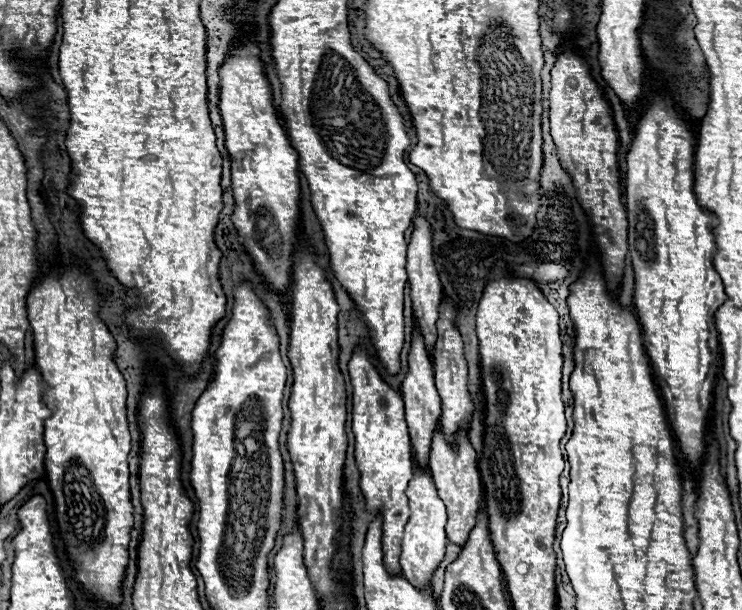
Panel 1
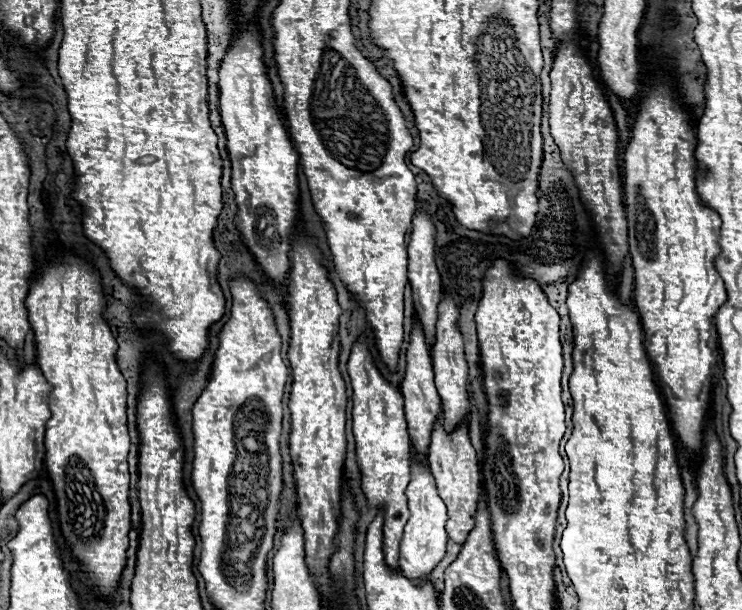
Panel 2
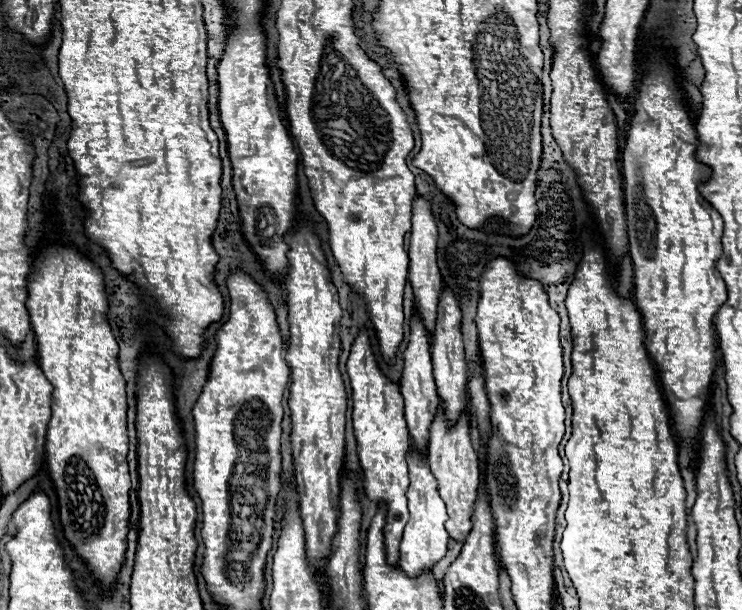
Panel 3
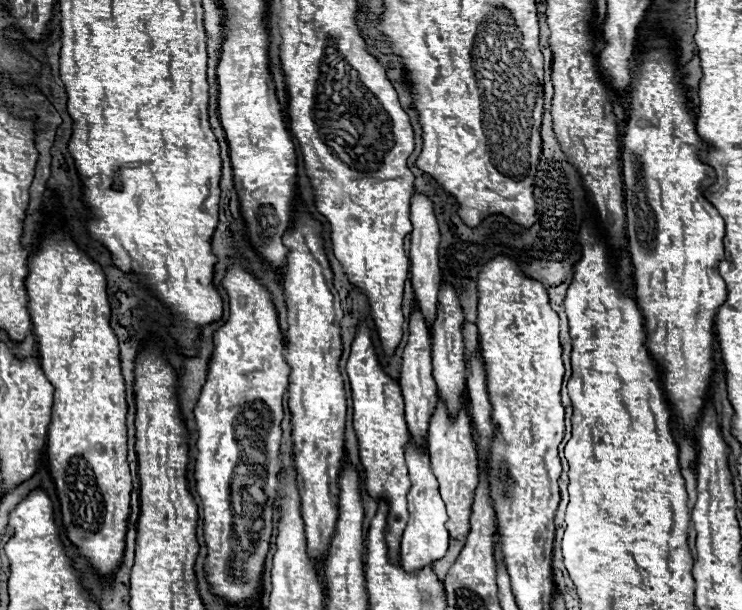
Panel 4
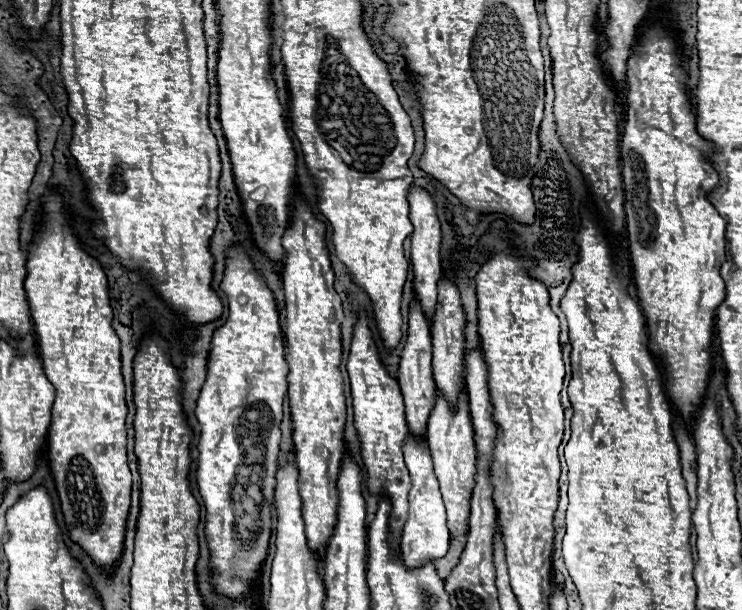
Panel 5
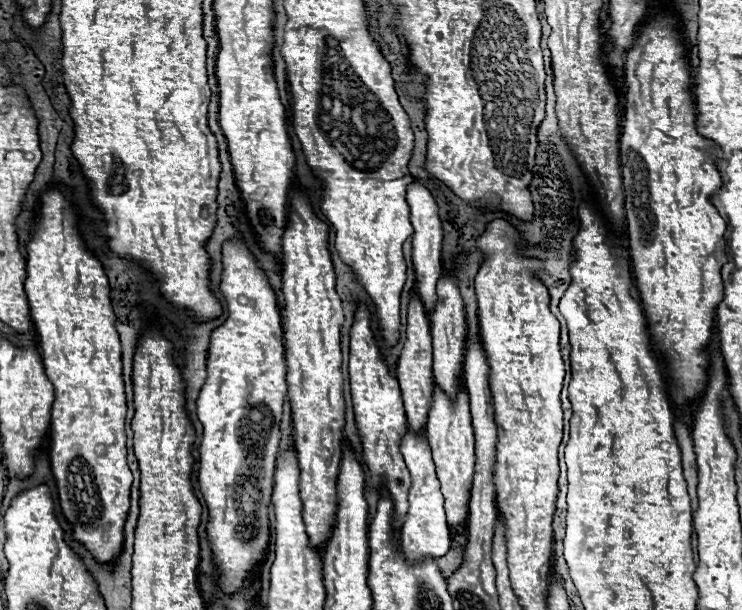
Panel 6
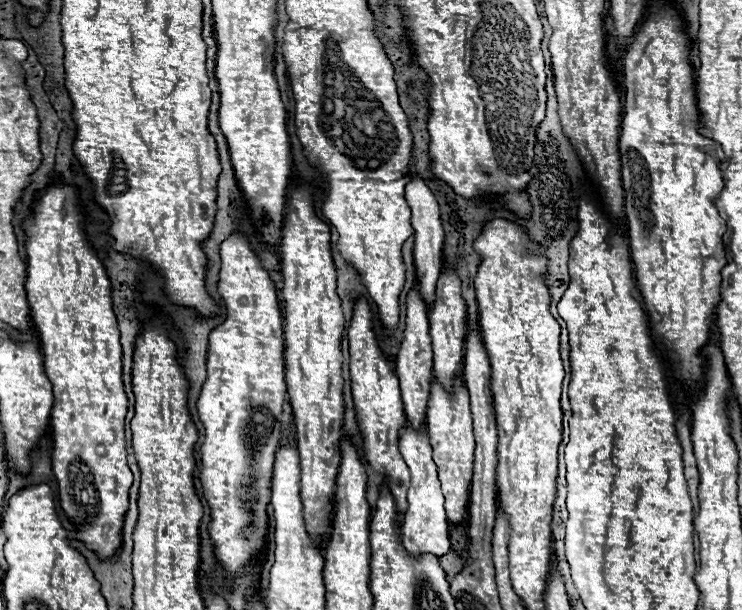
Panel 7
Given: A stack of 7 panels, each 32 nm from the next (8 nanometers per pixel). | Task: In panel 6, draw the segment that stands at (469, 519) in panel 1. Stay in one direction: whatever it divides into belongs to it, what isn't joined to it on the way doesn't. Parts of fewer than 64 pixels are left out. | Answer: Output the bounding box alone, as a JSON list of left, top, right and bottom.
[426,386,474,536]

